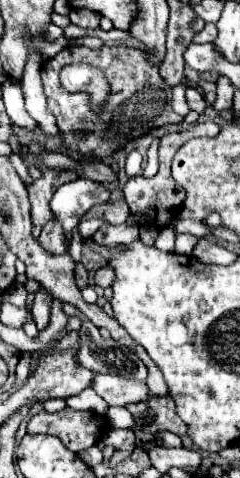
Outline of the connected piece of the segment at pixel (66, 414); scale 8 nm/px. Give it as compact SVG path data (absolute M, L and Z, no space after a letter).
M64 408L60 412L50 414L46 410L40 410L38 414L34 414L30 418L28 434L50 434L50 436L56 436L56 438L62 440L62 444L68 450L80 452L80 450L86 450L86 448L94 446L106 426L108 426L108 422L104 418L100 418L98 414L94 414L94 412L78 412L78 410L72 410L72 408Z

